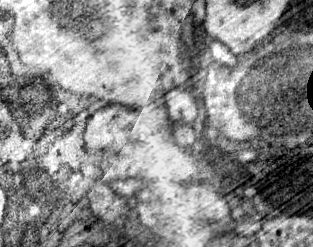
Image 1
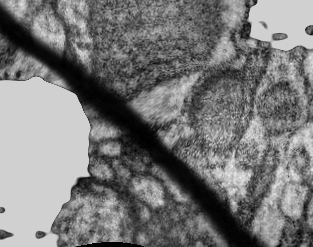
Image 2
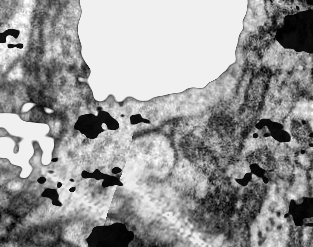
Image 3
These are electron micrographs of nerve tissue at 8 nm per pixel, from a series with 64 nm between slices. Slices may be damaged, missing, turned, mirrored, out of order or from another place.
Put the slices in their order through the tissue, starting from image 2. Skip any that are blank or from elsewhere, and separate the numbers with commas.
2, 1, 3

